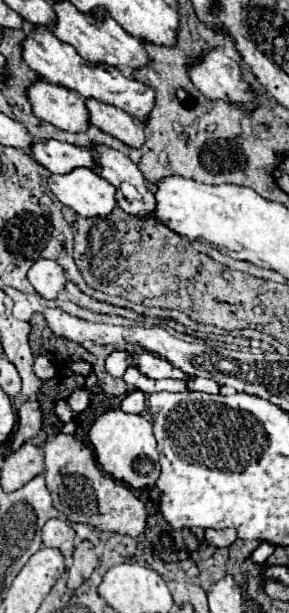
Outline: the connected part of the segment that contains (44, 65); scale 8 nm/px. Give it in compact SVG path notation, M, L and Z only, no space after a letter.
M34 26L32 36L26 36L20 42L20 50L22 50L22 60L32 70L36 70L38 76L46 76L46 80L50 80L52 84L62 84L70 90L76 90L84 98L94 96L96 100L114 104L140 122L146 120L146 116L150 114L150 108L154 108L154 90L150 86L146 86L134 78L122 76L114 66L90 64L90 62L82 60L70 44L60 42L46 26Z

